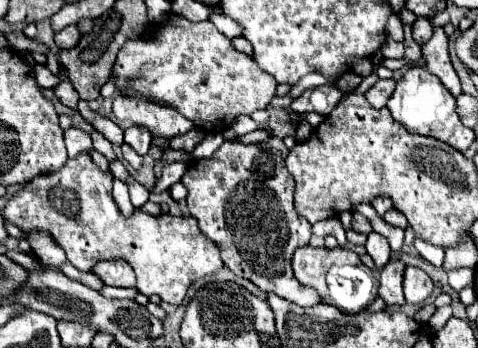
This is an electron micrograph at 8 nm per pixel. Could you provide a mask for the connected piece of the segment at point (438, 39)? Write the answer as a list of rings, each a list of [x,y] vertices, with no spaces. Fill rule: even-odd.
[[[443,27],[433,29],[433,37],[423,45],[423,57],[427,61],[427,69],[439,77],[439,81],[449,89],[453,97],[461,95],[461,83],[459,77],[451,65],[449,51],[447,51],[447,35]]]

